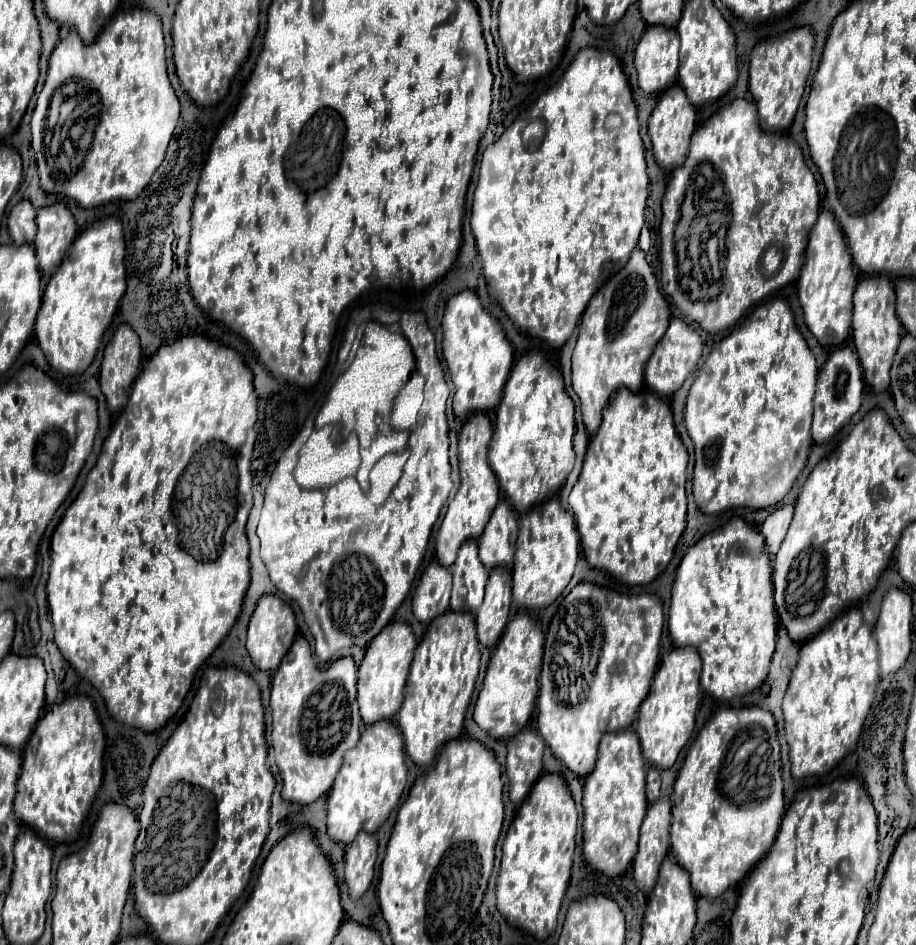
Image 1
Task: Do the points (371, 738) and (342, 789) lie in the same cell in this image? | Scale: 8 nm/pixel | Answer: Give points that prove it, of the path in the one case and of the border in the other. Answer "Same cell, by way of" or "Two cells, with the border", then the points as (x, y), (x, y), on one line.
Same cell, by way of (369, 756), (358, 762), (343, 789)

